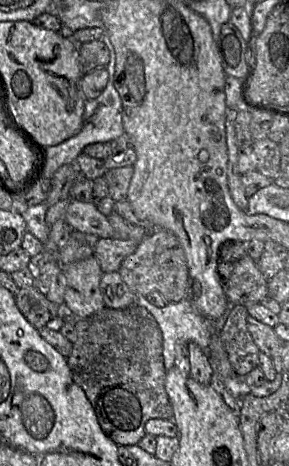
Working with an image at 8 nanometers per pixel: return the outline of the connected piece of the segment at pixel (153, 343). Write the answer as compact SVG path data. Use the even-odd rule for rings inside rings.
M133 303L126 308L118 309L104 307L102 310L89 317L75 318L75 329L76 329L76 340L75 342L73 342L72 351L70 356L67 358L67 363L71 370L74 382L77 385L79 385L86 394L88 400L90 401L95 411L98 423L102 431L108 438L110 438L117 445L123 446L137 445L138 442L146 435L145 424L147 423L148 420L150 419L172 420L173 408L165 390L165 378L167 371L164 366L163 358L163 336L158 323L146 308L138 305L137 303Z

